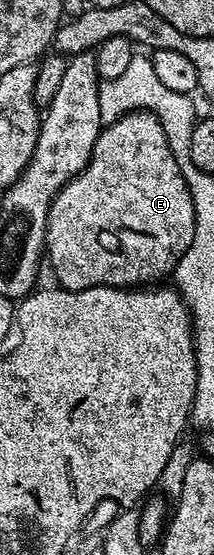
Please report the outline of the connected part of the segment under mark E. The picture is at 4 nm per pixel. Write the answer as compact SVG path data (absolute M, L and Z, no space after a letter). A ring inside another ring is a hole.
M128 111L103 127L86 169L72 177L54 195L46 219L45 255L54 267L59 285L68 290L85 288L134 288L150 286L173 273L180 258L192 246L194 203L177 160L169 149L164 129L152 111Z

